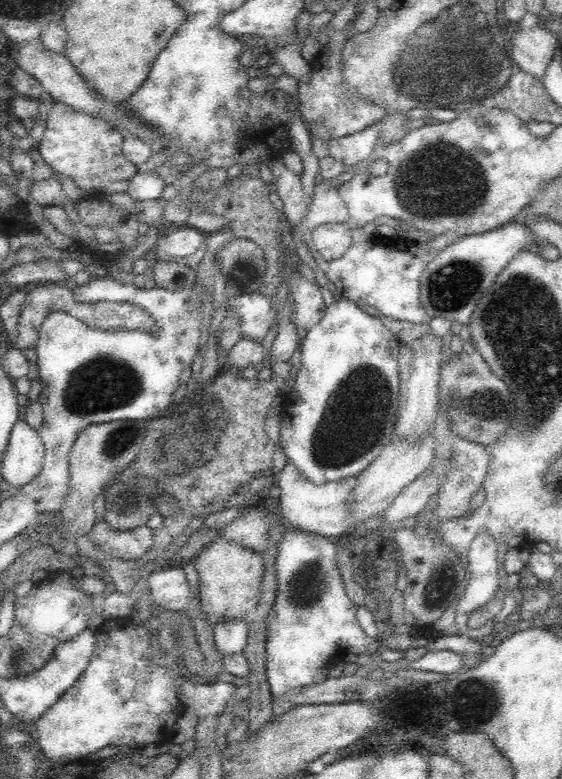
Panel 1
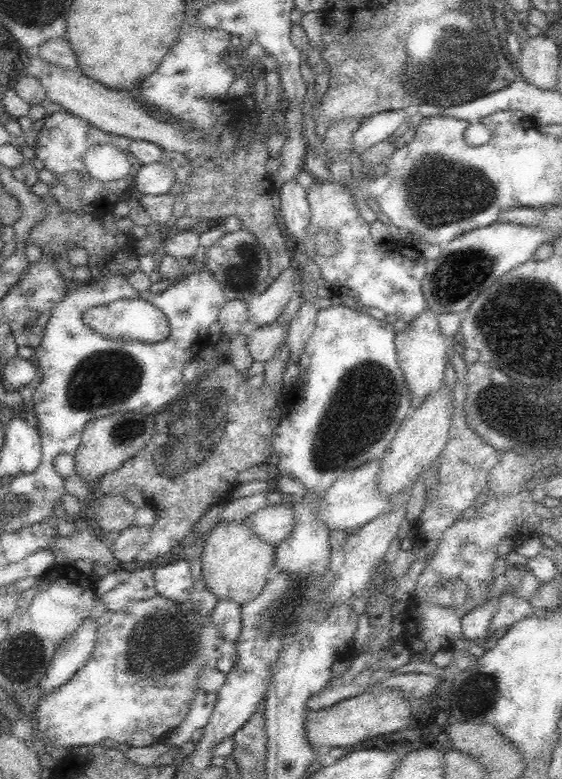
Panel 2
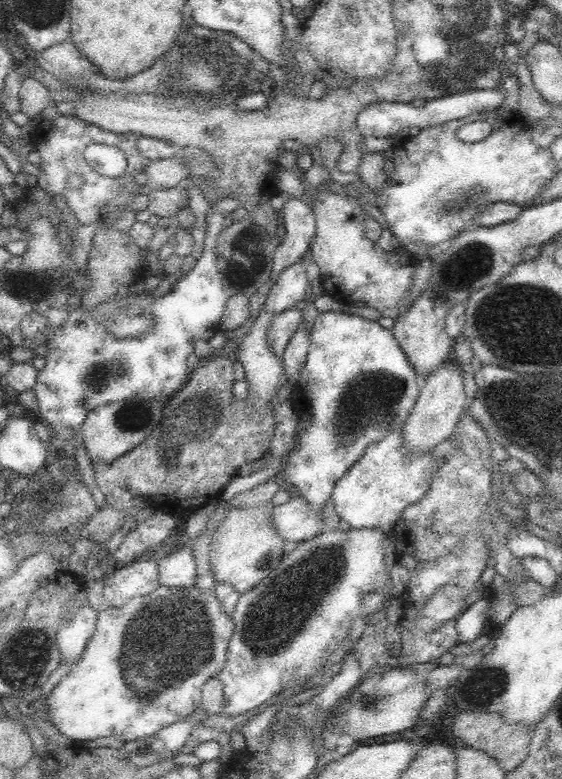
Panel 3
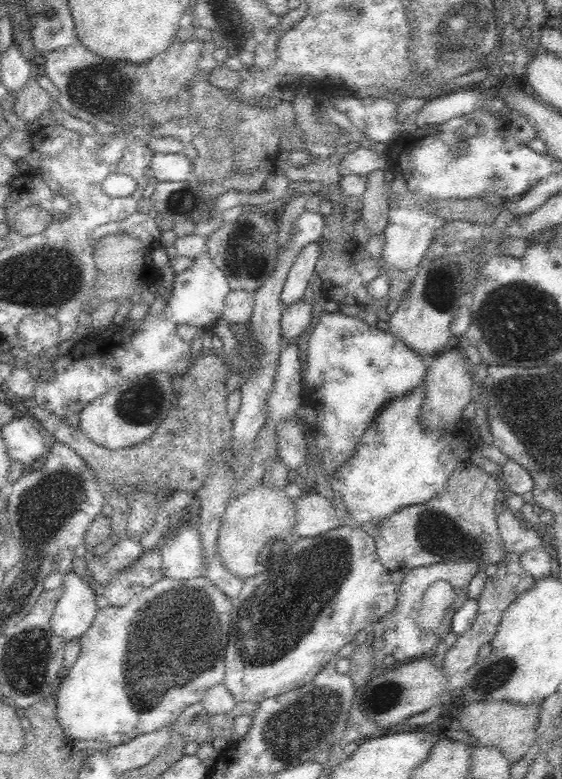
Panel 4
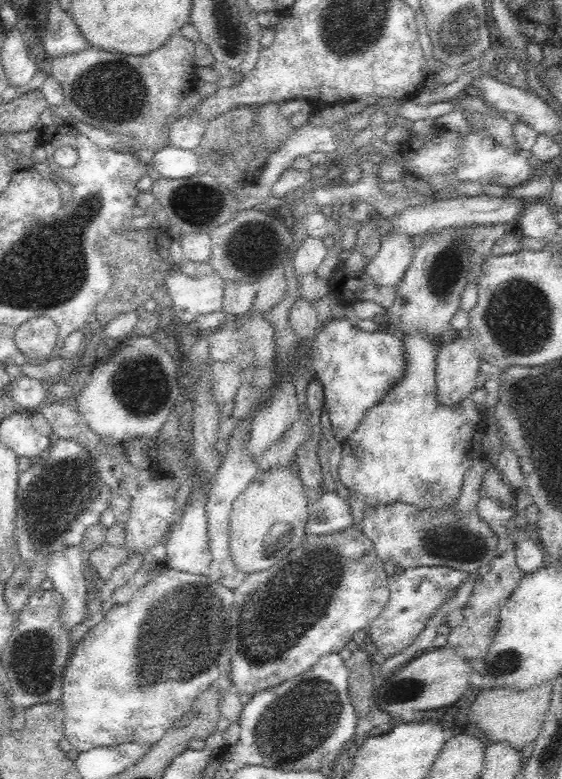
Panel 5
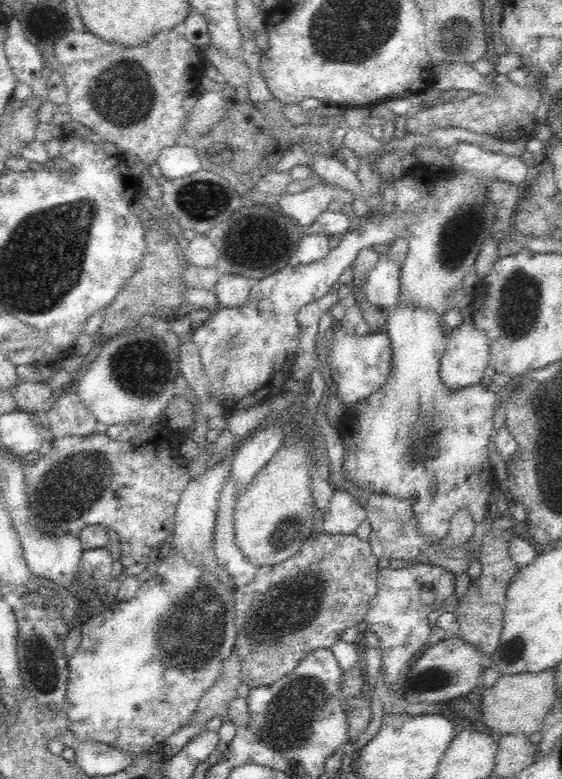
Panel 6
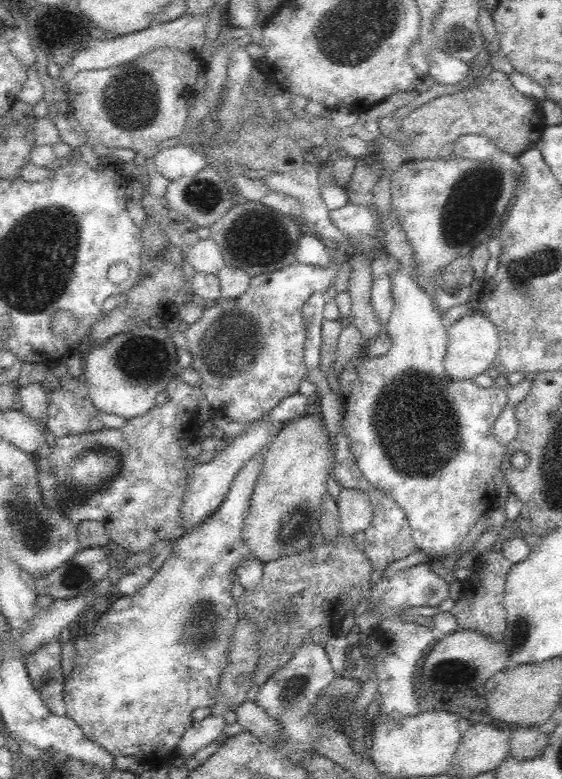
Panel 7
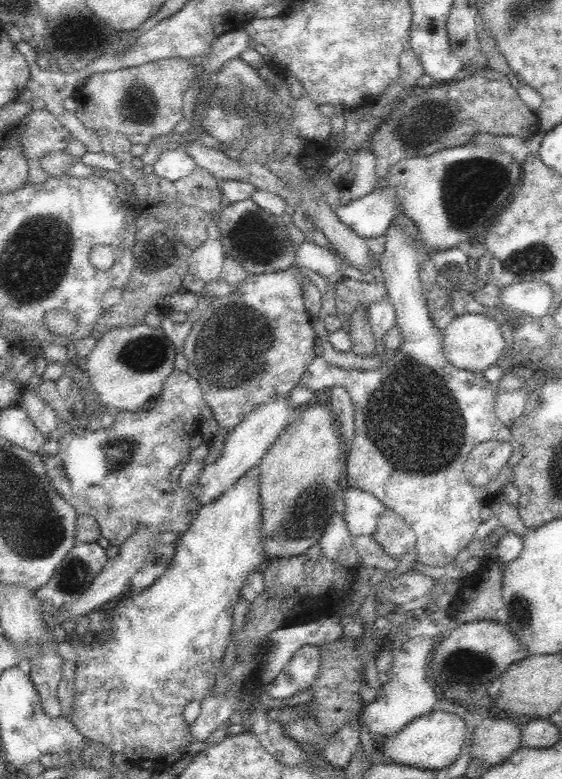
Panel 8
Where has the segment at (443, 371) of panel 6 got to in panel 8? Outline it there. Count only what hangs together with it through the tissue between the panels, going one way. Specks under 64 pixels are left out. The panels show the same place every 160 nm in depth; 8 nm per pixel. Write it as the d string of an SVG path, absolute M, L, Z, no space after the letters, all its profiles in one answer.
M490 315L456 316L443 332L443 349L452 366L459 369L484 372L491 364L499 363L505 350L501 324Z

